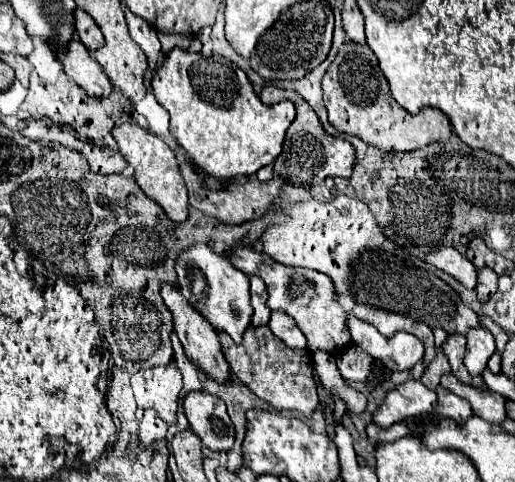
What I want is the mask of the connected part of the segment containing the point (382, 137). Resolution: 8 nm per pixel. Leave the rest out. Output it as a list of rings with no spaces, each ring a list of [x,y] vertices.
[[[345,41],[329,69],[321,79],[323,103],[329,113],[329,123],[347,135],[357,135],[367,145],[373,145],[387,153],[411,151],[425,147],[433,141],[445,141],[451,137],[453,129],[445,113],[433,107],[423,107],[417,115],[407,113],[389,93],[385,75],[377,65],[375,53],[367,45],[357,45]]]

